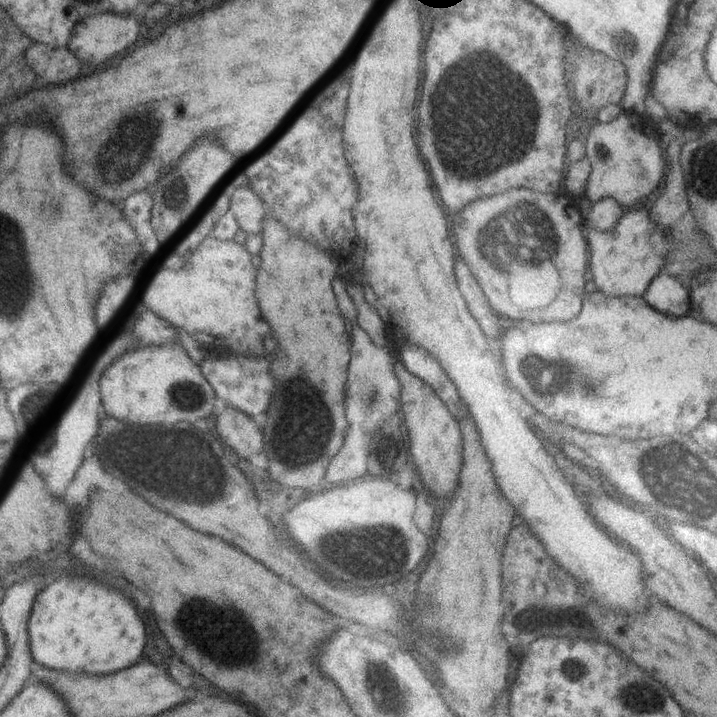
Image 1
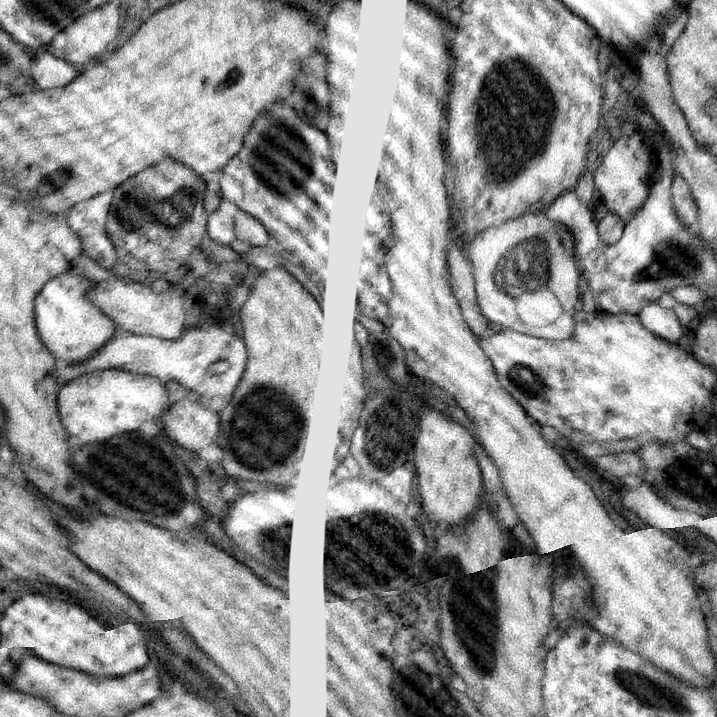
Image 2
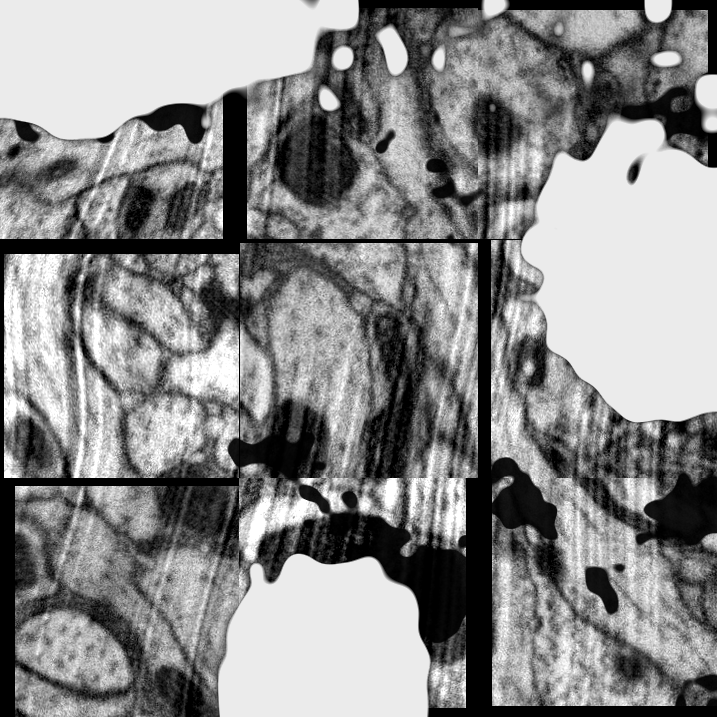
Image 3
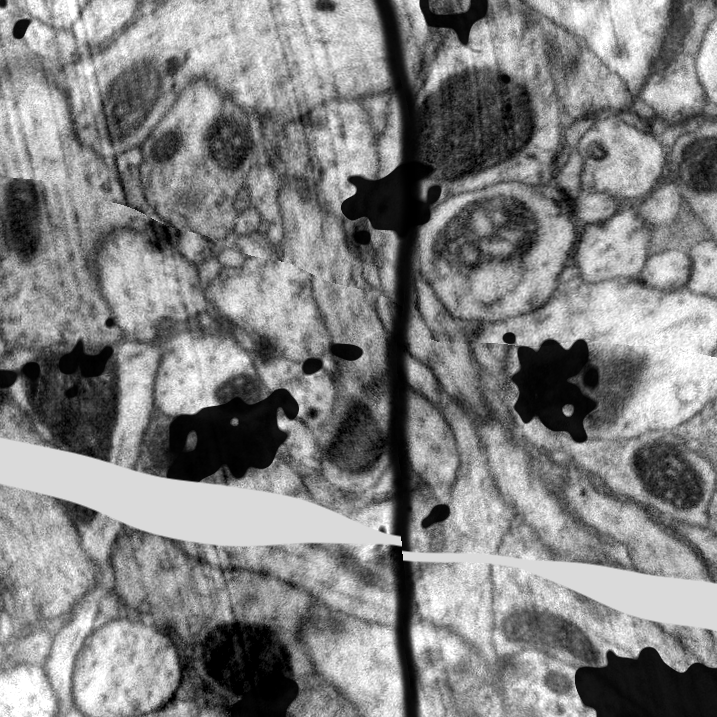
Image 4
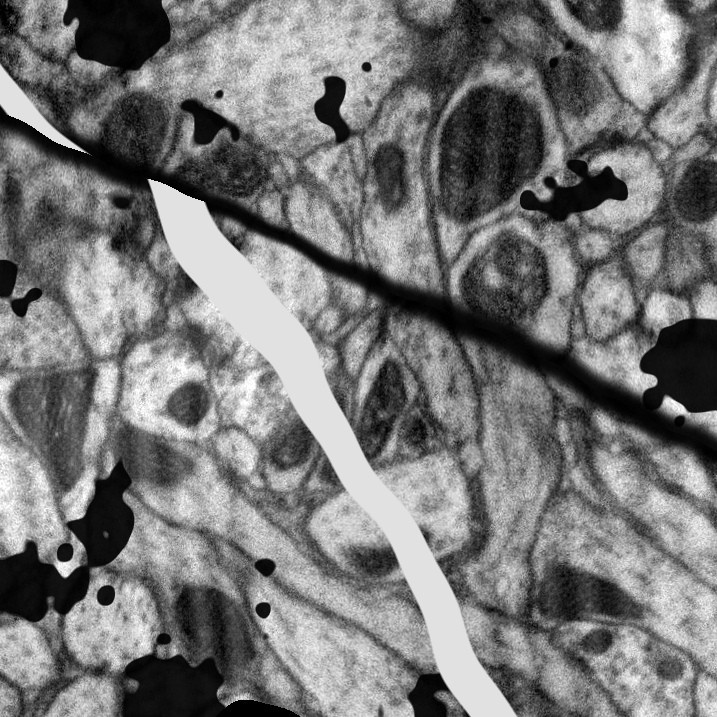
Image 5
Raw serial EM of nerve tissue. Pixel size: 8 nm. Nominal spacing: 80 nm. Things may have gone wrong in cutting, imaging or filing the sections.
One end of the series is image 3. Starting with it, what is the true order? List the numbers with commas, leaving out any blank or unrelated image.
3, 2, 1, 4, 5

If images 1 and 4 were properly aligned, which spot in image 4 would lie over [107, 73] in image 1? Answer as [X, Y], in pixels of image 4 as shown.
[106, 45]

